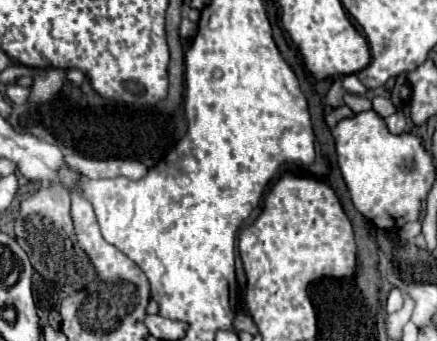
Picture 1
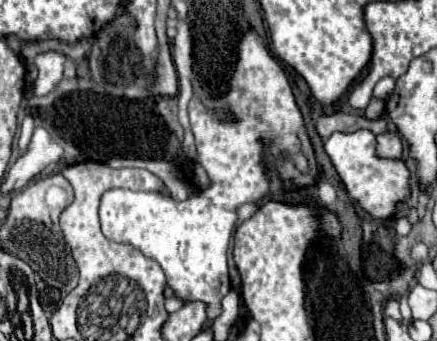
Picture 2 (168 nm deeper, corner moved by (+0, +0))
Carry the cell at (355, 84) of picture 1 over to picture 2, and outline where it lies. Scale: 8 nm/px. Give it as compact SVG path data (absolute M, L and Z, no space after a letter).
M382 78L376 86L374 86L374 92L372 96L378 98L378 100L386 100L394 90L394 78Z

